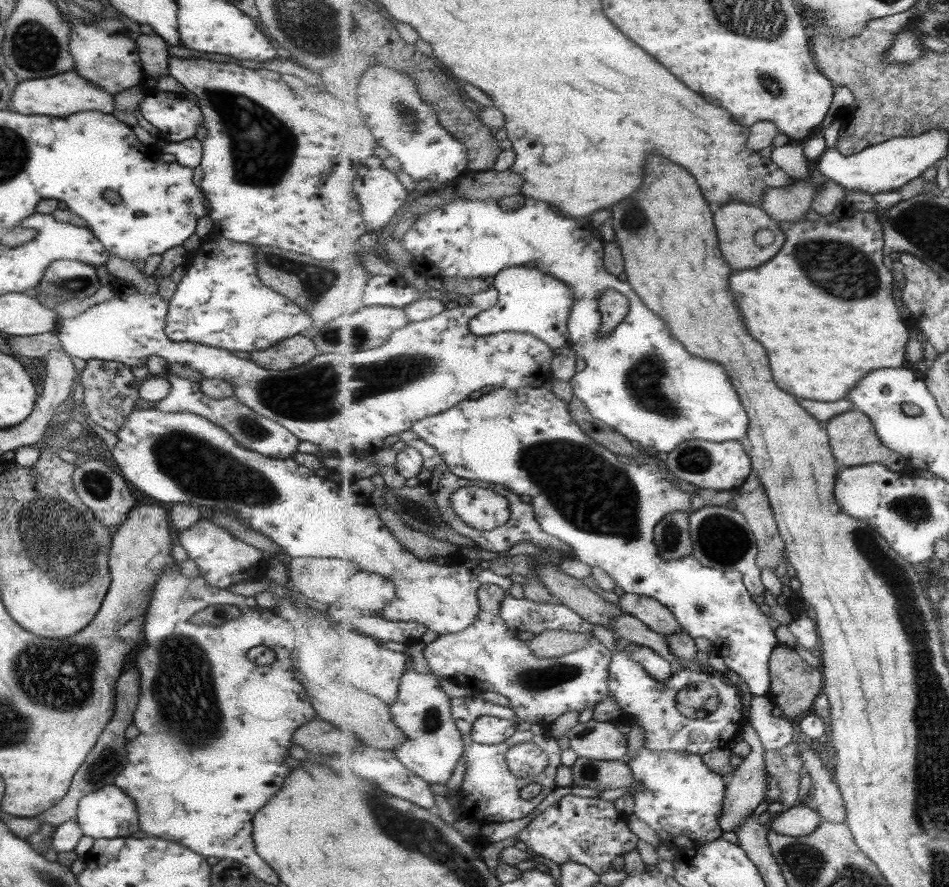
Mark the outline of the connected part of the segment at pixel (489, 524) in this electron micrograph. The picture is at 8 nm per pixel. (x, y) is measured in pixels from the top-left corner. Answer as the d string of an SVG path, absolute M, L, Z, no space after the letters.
M466 486L451 495L451 506L469 526L477 530L503 527L510 520L510 502L502 494L479 486Z

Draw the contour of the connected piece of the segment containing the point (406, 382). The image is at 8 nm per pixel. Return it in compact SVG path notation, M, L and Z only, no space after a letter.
M116 281L111 288L116 292L111 300L91 306L75 318L59 319L54 332L67 356L84 361L111 360L127 368L144 367L149 358L159 356L167 364L186 365L200 373L203 378L221 378L233 388L232 397L237 402L277 422L283 429L291 432L298 442L317 444L319 452L329 452L327 456L321 454L321 457L332 464L349 462L366 469L373 453L386 447L387 436L398 436L413 429L415 422L458 406L468 400L469 394L479 392L486 386L498 386L499 389L519 392L539 380L540 374L551 373L555 358L555 350L534 334L497 333L479 336L470 329L472 318L498 304L499 291L493 285L489 290L472 294L470 303L465 306L459 304L458 307L445 309L430 319L410 322L391 334L383 346L362 351L318 353L311 361L285 371L261 369L251 360L240 360L228 350L219 347L203 346L196 342L173 342L164 333L168 304L159 295L142 294L138 290L131 295L125 295Z

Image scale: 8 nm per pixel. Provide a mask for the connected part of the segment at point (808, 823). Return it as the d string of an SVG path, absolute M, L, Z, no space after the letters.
M799 804L771 817L768 827L787 836L801 837L814 833L823 821L820 812Z

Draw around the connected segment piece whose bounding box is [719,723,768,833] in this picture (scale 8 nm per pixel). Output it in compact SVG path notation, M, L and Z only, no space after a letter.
M750 723L744 727L744 740L752 746L749 756L746 756L742 763L736 767L736 771L727 780L726 797L724 798L724 810L721 814L720 825L727 832L736 830L749 817L756 816L753 810L759 806L759 802L766 799L768 793L768 774L765 770L765 750L758 730Z

